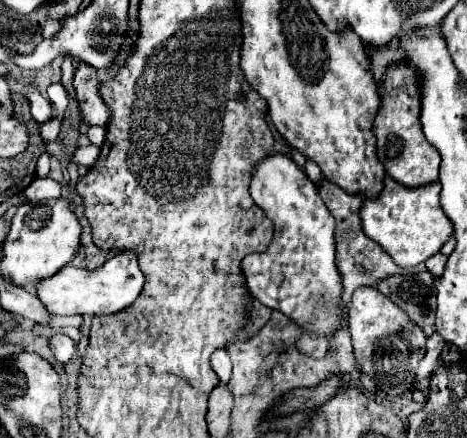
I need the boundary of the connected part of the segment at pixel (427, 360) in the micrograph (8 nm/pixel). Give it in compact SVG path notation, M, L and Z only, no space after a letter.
M435 331L427 338L426 353L415 372L415 379L429 377L438 364L440 355L446 345L445 340Z

